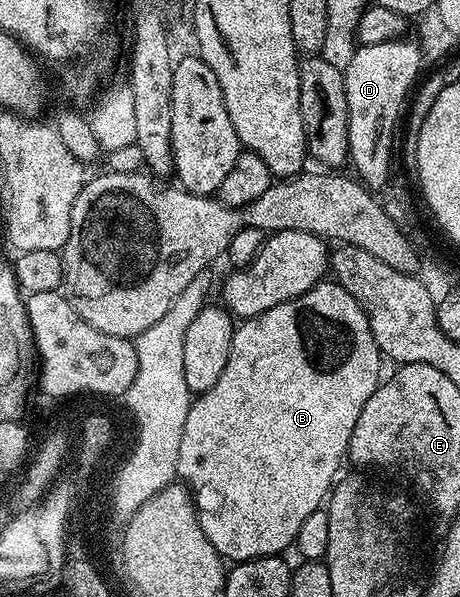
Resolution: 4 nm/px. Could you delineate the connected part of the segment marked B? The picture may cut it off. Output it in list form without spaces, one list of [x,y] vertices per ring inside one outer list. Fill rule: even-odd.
[[[326,278],[307,290],[294,300],[283,302],[279,306],[271,306],[258,316],[242,319],[234,327],[231,354],[227,358],[227,366],[223,374],[219,374],[219,382],[211,386],[211,390],[200,393],[190,403],[187,422],[183,422],[183,438],[179,438],[179,458],[176,475],[180,477],[186,488],[193,494],[193,504],[197,507],[197,517],[203,526],[203,534],[215,546],[222,558],[229,562],[254,560],[264,556],[281,556],[284,548],[296,541],[299,526],[316,508],[322,507],[338,479],[337,471],[341,463],[346,463],[351,442],[351,430],[355,430],[355,422],[359,422],[359,414],[363,406],[367,406],[367,398],[376,390],[383,379],[383,357],[375,338],[371,334],[371,326],[367,314],[351,298],[351,294],[343,285]]]

